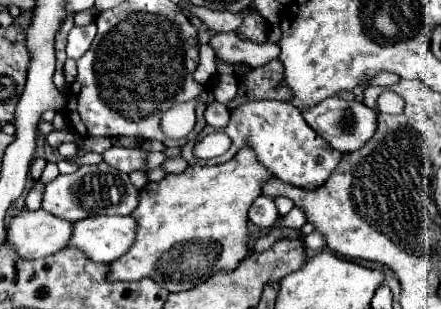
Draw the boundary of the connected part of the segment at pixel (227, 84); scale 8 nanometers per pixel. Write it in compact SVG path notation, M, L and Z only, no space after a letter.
M220 74L214 84L214 96L218 102L228 104L238 92L238 80L234 74Z

